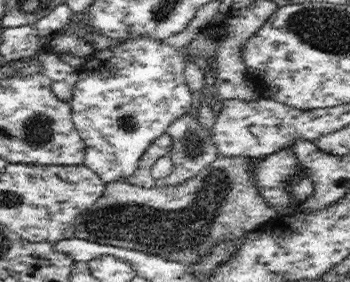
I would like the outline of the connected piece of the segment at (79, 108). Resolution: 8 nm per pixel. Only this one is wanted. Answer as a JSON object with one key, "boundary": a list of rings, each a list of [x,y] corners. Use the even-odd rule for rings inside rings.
{"boundary":[[[150,37],[118,39],[118,46],[108,47],[90,55],[81,66],[71,101],[71,119],[84,141],[86,152],[84,164],[90,167],[106,183],[125,180],[138,169],[145,150],[161,137],[176,119],[186,112],[194,111],[197,97],[186,83],[186,66],[182,50],[163,44]]]}

